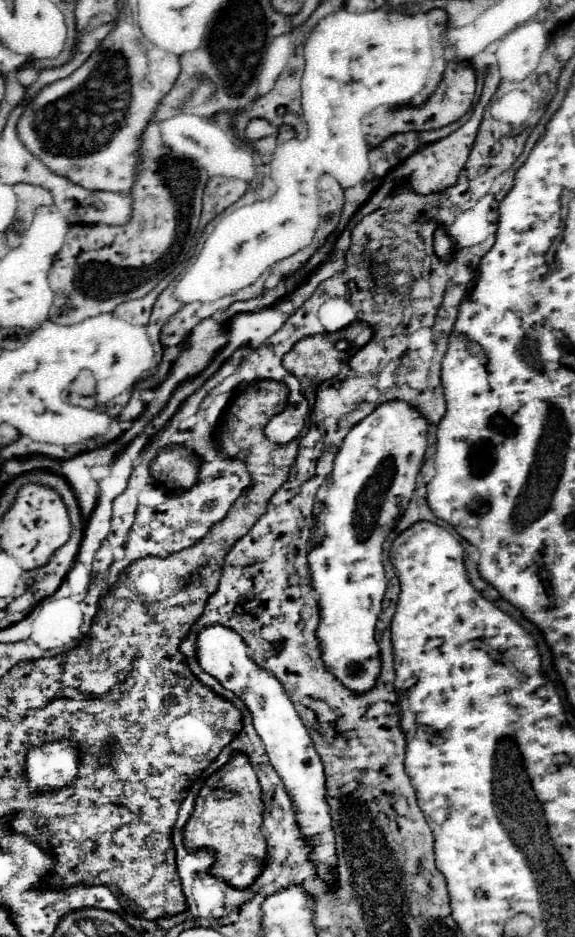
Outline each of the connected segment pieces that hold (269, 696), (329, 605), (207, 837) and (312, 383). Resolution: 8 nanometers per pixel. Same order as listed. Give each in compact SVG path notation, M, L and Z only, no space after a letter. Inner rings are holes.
M216 624L216 626L206 626L196 634L196 658L200 668L214 676L226 690L234 692L250 710L252 714L252 724L258 736L262 738L266 746L266 754L270 758L270 764L286 784L294 808L296 808L296 818L300 824L302 834L308 838L308 842L314 846L310 858L318 866L318 874L326 882L334 882L334 874L330 872L332 866L336 866L336 842L334 842L334 832L332 832L332 818L330 818L330 808L326 804L326 780L324 780L324 768L320 762L320 756L314 750L312 738L308 734L308 728L300 720L286 688L280 684L280 680L258 666L252 660L250 648L244 642L244 638L234 632L228 626Z
M390 400L376 406L372 414L352 426L336 454L332 474L316 494L314 518L324 528L326 538L308 552L308 562L312 586L320 594L322 660L354 692L368 692L380 674L374 626L386 592L382 542L410 502L426 452L426 432L428 420L410 402ZM316 508L322 508L318 516Z
M236 754L228 760L226 766L222 766L218 772L214 772L202 786L202 790L196 796L196 804L192 810L190 820L184 826L184 846L190 852L196 852L196 848L208 848L216 852L216 868L212 868L212 872L216 872L216 876L220 876L222 880L226 880L232 888L236 890L244 890L248 888L254 878L260 874L262 870L262 860L266 856L266 840L262 834L262 810L264 804L260 800L260 786L256 780L254 770L250 770L250 762L244 754ZM216 790L226 792L224 798L216 796Z
M352 322L350 326L338 330L338 332L330 332L330 334L320 334L320 336L306 336L302 340L298 340L294 344L294 348L290 352L284 354L282 364L284 368L294 374L300 384L302 384L302 392L312 392L312 388L316 388L318 384L322 384L322 376L326 376L326 380L334 378L340 368L364 346L368 344L368 340L372 338L372 330L368 324L364 322Z

